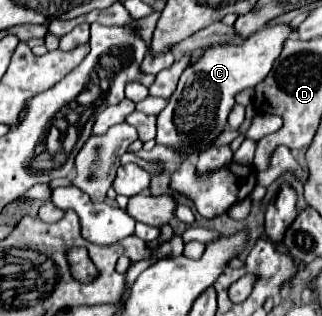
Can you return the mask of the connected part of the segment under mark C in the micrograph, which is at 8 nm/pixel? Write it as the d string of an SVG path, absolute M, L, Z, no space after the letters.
M275 25L261 29L243 43L209 47L195 65L183 71L167 107L157 115L155 141L179 151L183 157L209 149L209 145L225 131L235 97L245 89L257 87L269 75L273 61L279 57L283 41L289 35L289 25Z

